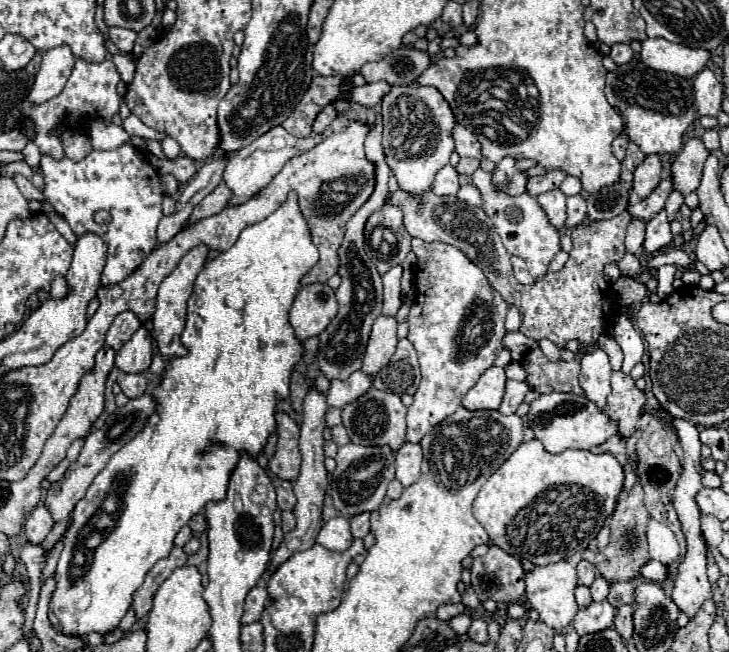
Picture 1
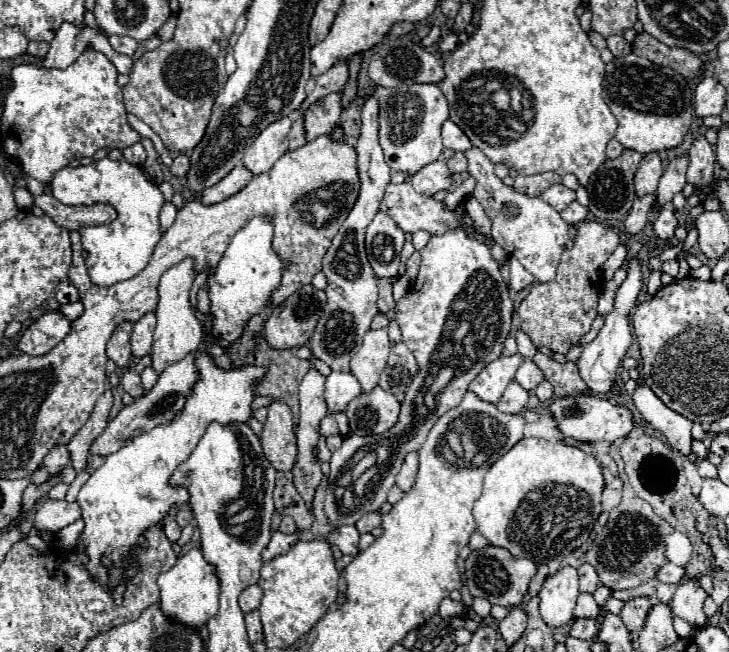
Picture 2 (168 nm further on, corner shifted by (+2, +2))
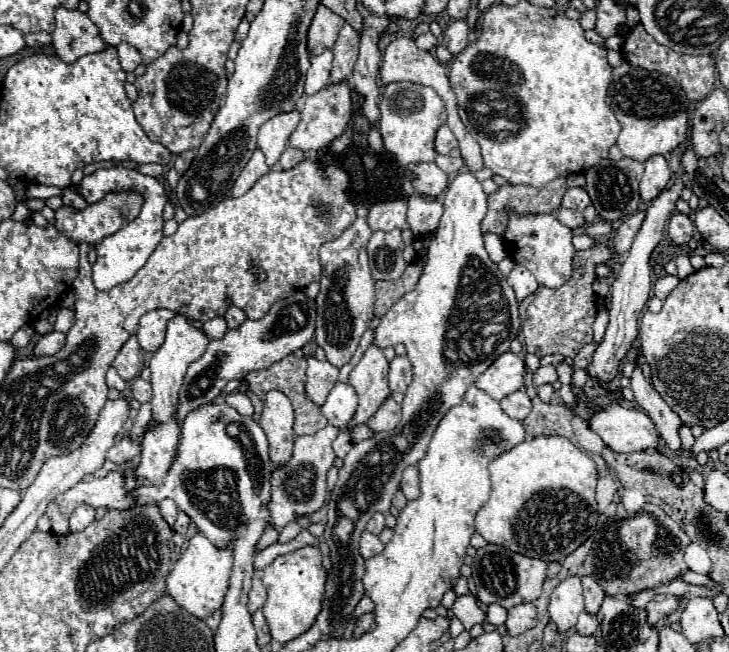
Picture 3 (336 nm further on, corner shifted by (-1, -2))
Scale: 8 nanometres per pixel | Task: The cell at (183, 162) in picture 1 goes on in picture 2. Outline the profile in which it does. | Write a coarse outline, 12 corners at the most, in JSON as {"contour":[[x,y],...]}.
{"contour":[[178,154],[170,172],[174,176],[184,178],[190,160],[186,154]]}

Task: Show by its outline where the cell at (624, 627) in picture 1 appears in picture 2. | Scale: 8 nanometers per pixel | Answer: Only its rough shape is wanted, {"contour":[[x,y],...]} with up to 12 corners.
{"contour":[[650,598],[626,602],[622,616],[626,628],[638,636],[650,610]]}

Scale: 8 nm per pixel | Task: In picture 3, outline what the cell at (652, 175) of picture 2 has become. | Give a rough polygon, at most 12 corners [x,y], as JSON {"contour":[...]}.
{"contour":[[651,156],[639,184],[643,202],[665,190],[671,170],[663,156]]}

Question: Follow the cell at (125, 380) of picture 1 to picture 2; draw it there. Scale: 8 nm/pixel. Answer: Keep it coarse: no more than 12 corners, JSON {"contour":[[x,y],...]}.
{"contour":[[134,370],[122,372],[122,388],[132,396],[142,396],[142,382]]}

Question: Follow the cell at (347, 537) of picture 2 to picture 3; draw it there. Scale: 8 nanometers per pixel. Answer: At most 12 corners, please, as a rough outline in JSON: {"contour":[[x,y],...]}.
{"contour":[[371,532],[361,534],[359,554],[371,558],[383,550],[379,538]]}

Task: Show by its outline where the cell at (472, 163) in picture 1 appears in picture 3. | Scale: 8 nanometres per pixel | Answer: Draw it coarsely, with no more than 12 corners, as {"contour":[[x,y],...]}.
{"contour":[[437,156],[435,164],[447,172],[455,174],[465,164],[463,158]]}

